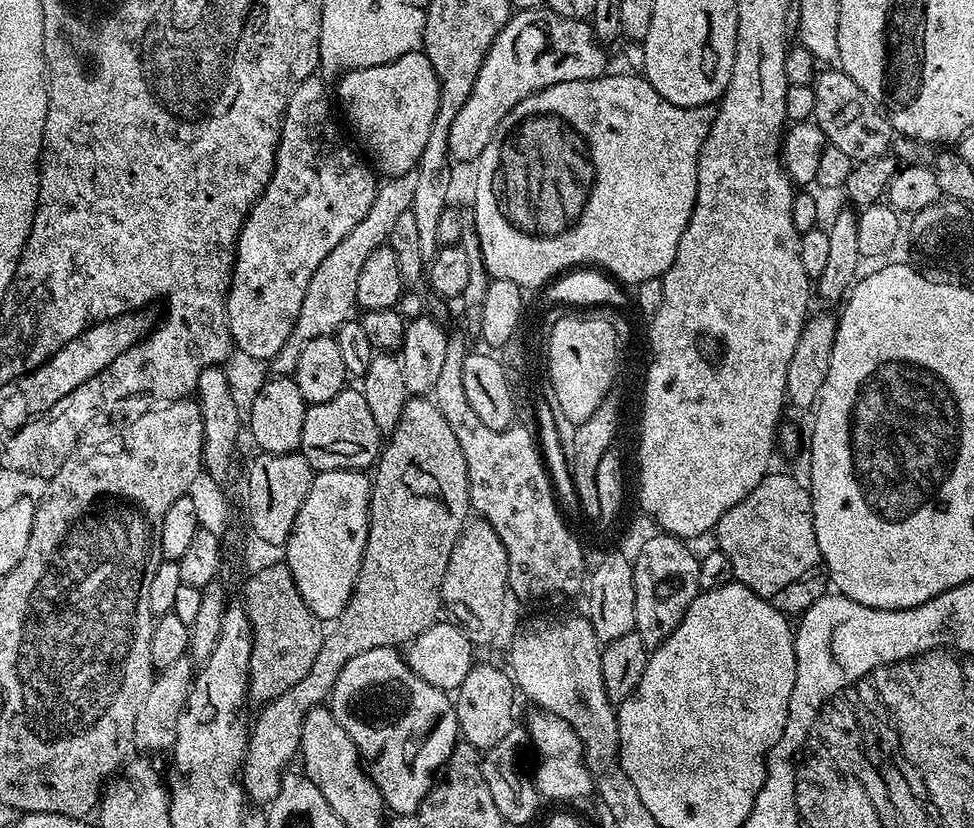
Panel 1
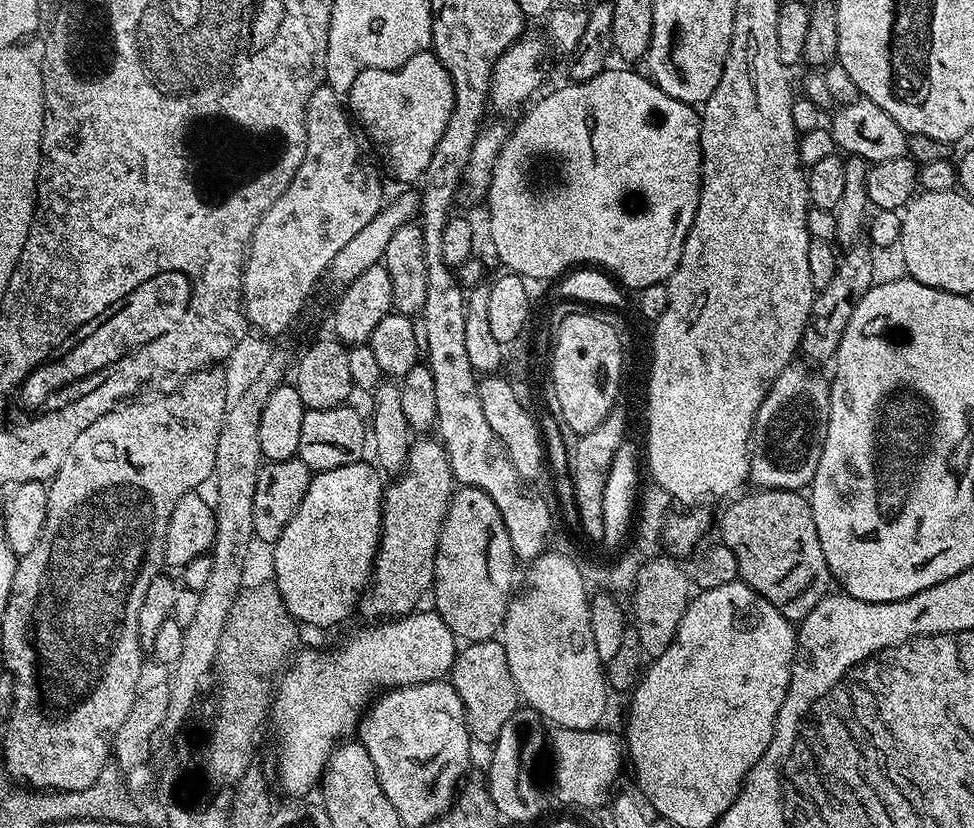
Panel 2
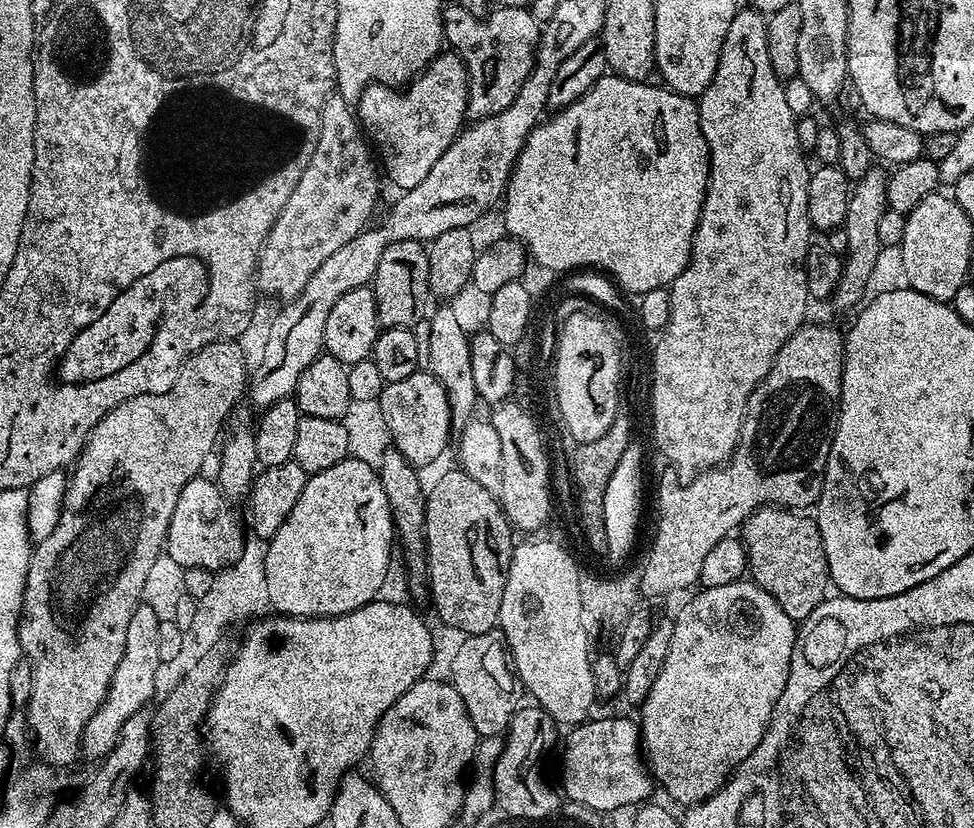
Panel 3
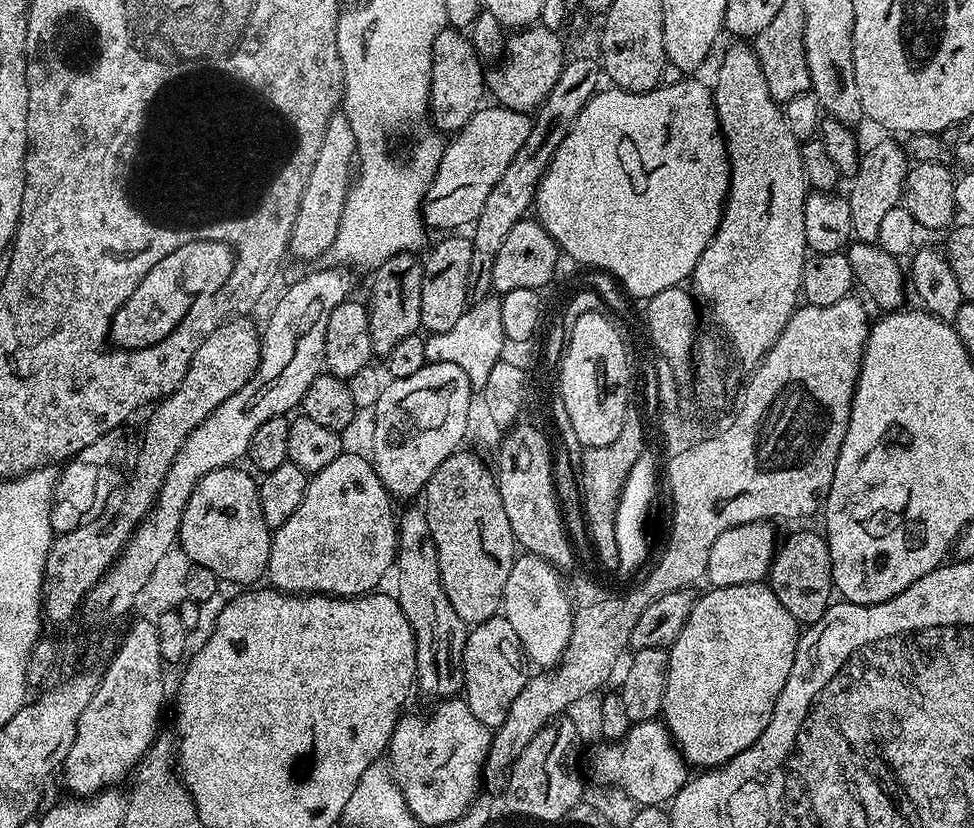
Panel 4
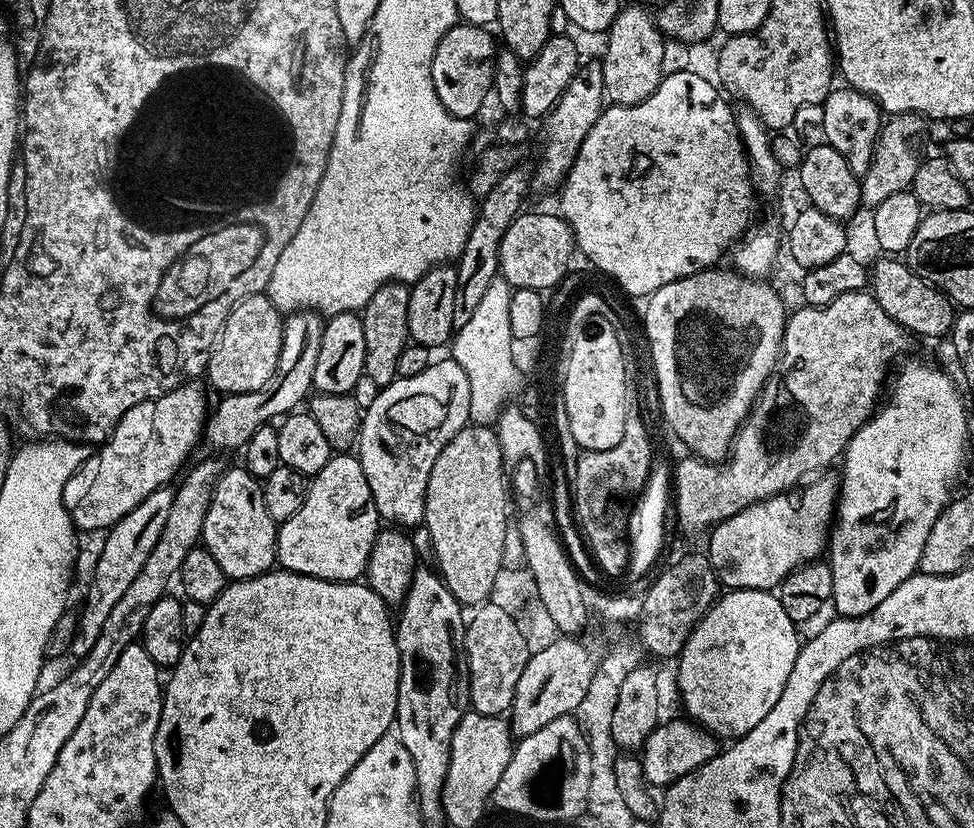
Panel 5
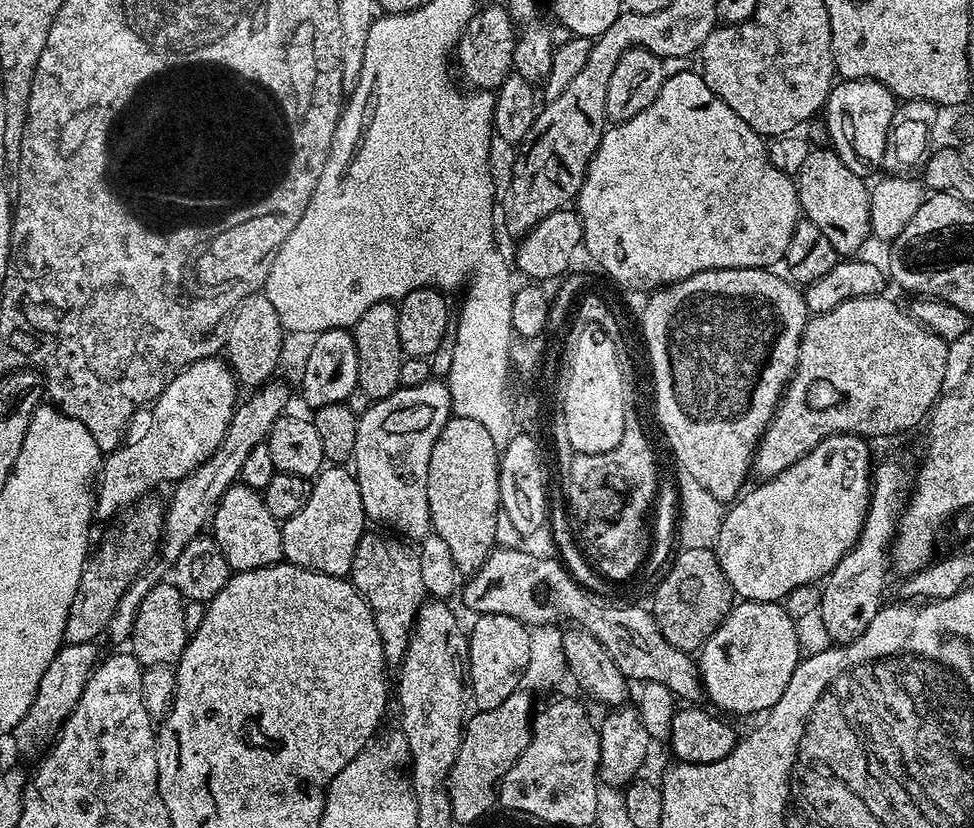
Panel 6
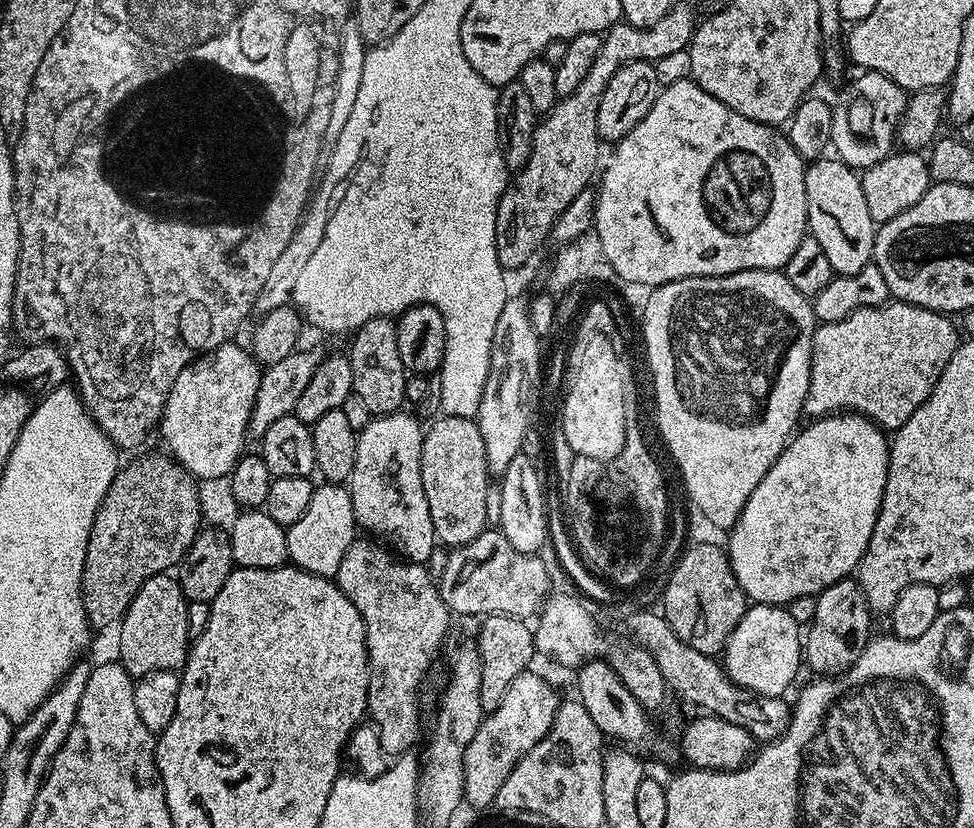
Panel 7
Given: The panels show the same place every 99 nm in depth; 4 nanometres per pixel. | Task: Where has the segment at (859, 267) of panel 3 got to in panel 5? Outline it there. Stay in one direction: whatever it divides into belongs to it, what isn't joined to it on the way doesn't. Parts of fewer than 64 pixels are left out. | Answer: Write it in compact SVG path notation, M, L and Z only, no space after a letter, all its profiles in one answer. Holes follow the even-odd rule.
M907 112L902 116L889 115L880 125L880 133L874 146L874 154L866 174L860 177L861 205L874 209L890 194L907 192L914 182L914 174L918 174L918 166L922 159L920 153L920 131L926 125L925 117Z

